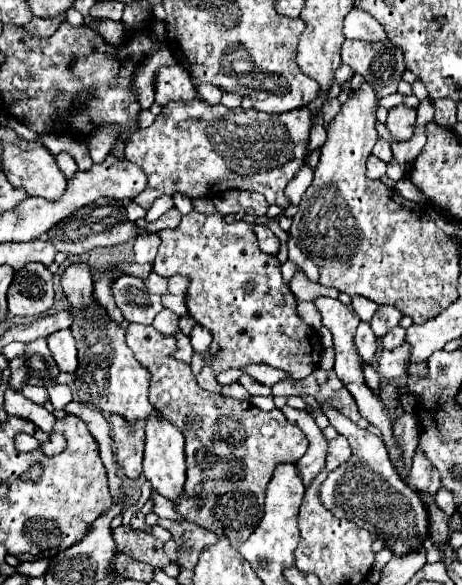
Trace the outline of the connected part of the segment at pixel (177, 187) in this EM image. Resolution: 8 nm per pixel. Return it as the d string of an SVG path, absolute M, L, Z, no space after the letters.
M193 99L193 103L167 103L163 113L155 119L155 123L147 129L137 129L125 149L125 157L137 163L149 179L147 189L137 195L137 203L143 209L149 209L151 203L159 195L175 195L183 193L189 199L195 197L215 197L225 193L227 189L251 191L265 195L267 203L287 207L283 189L295 177L295 173L305 165L307 145L309 145L309 127L311 127L311 111L301 107L297 111L287 111L281 115L269 115L255 109L235 107L229 109L225 105L209 105L201 99Z

